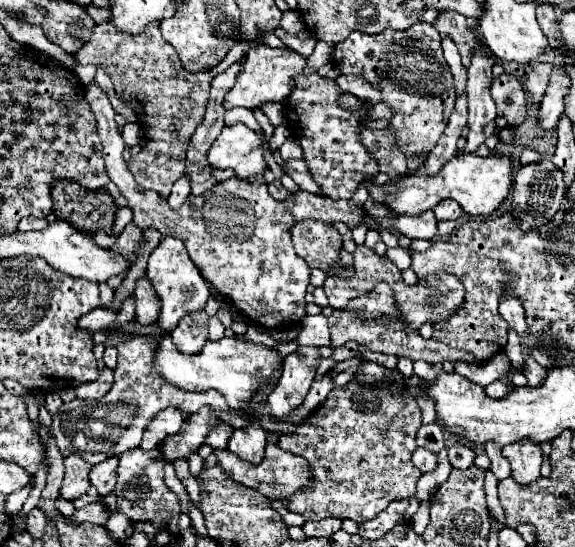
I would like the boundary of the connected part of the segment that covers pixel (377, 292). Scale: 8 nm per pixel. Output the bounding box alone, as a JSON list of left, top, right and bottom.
[330,282,476,364]

